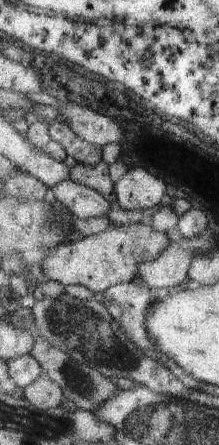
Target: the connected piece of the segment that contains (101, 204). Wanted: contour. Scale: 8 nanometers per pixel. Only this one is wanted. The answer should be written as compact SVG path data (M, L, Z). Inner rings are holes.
M72 179L59 183L52 190L57 199L81 219L107 217L113 211L113 203L103 193Z

